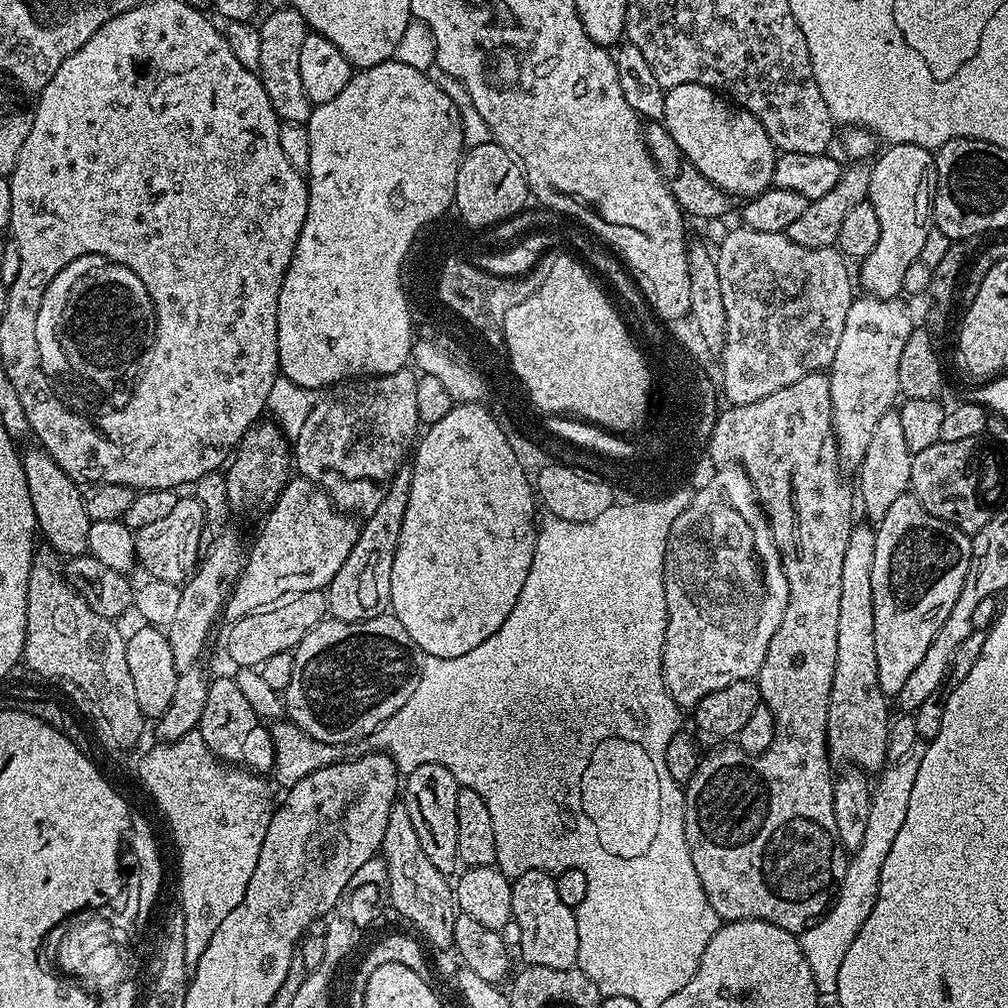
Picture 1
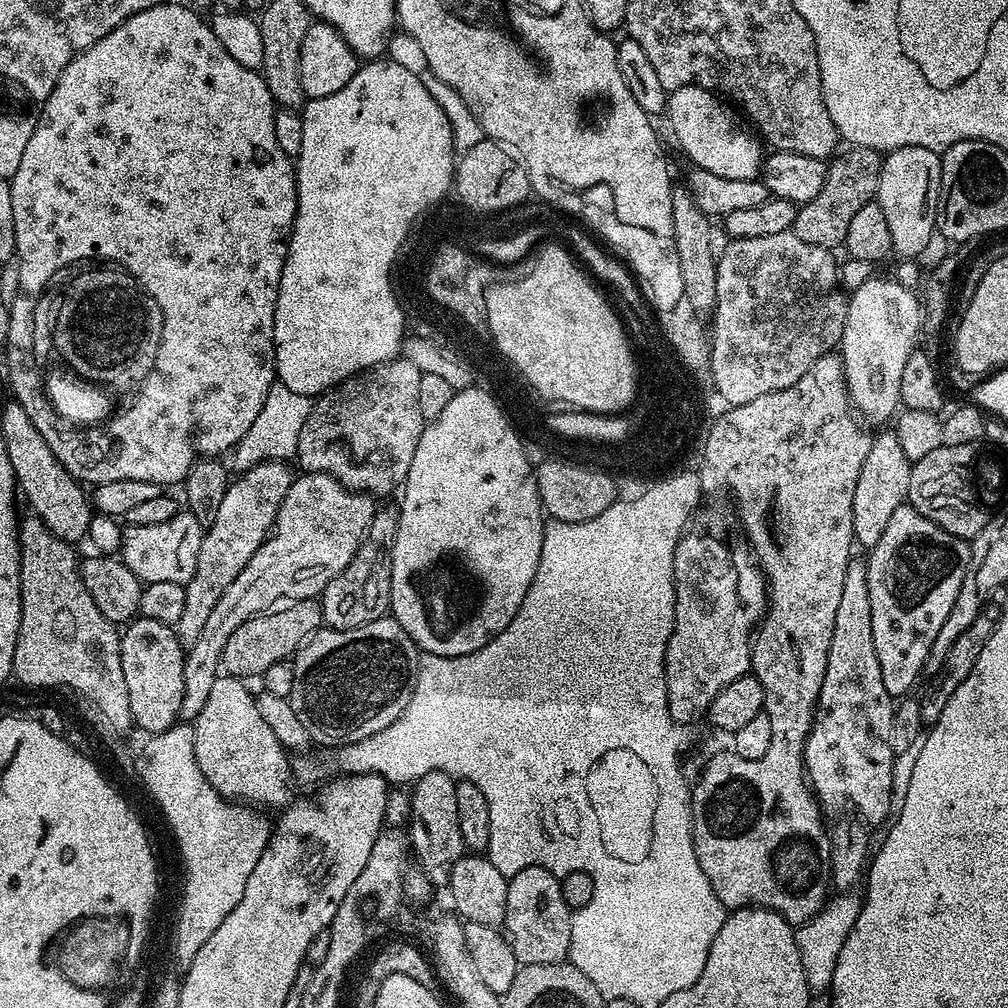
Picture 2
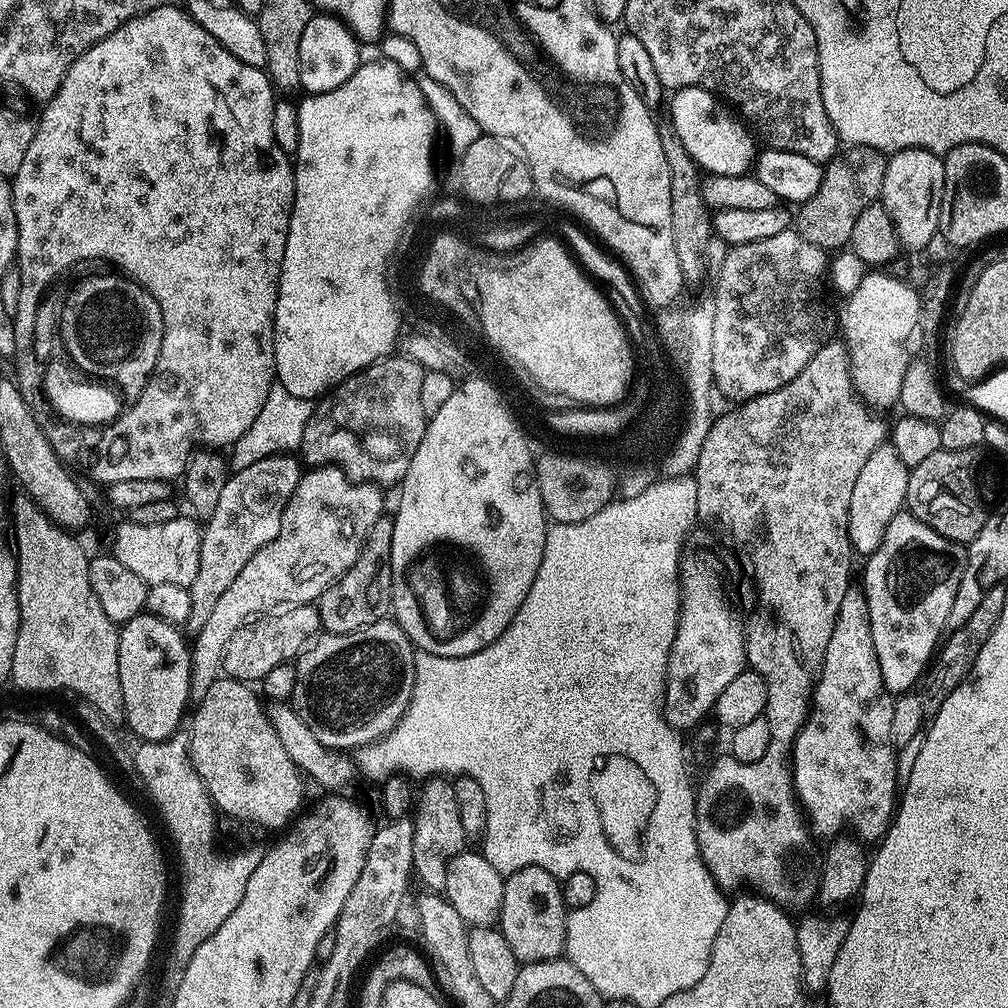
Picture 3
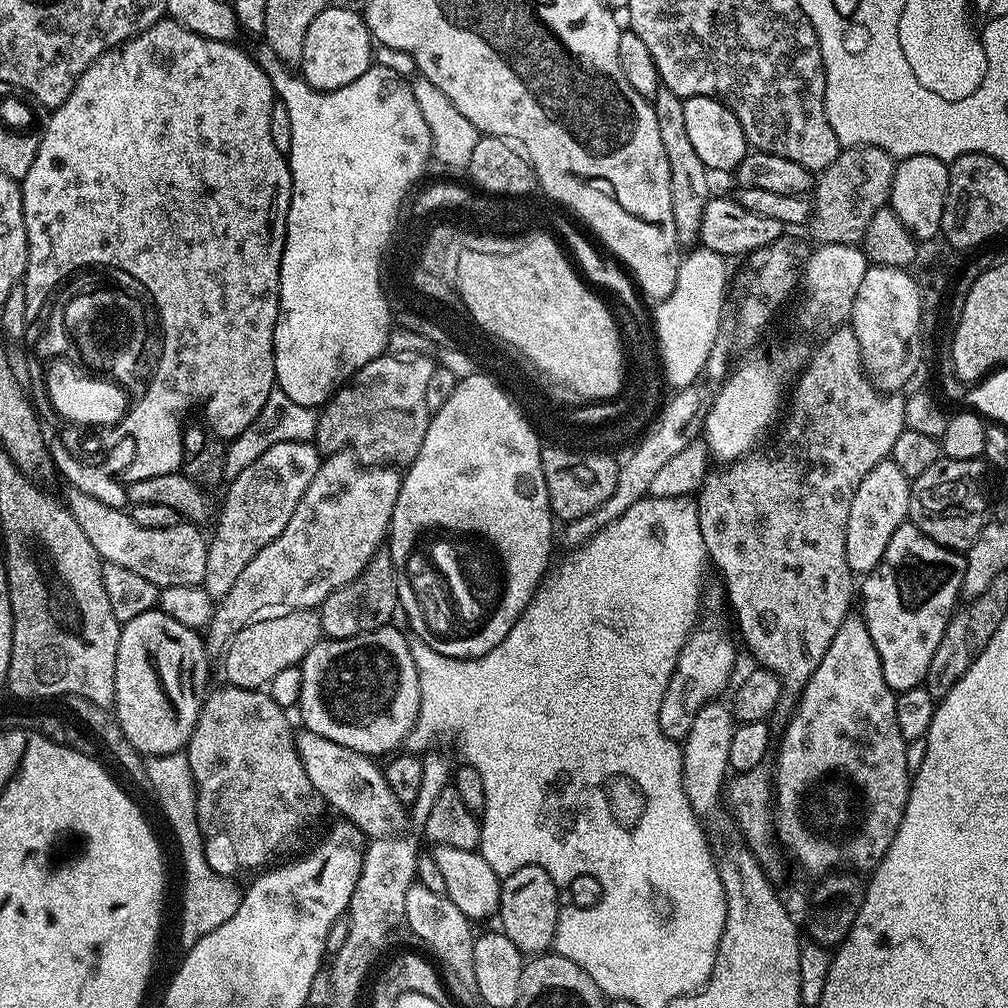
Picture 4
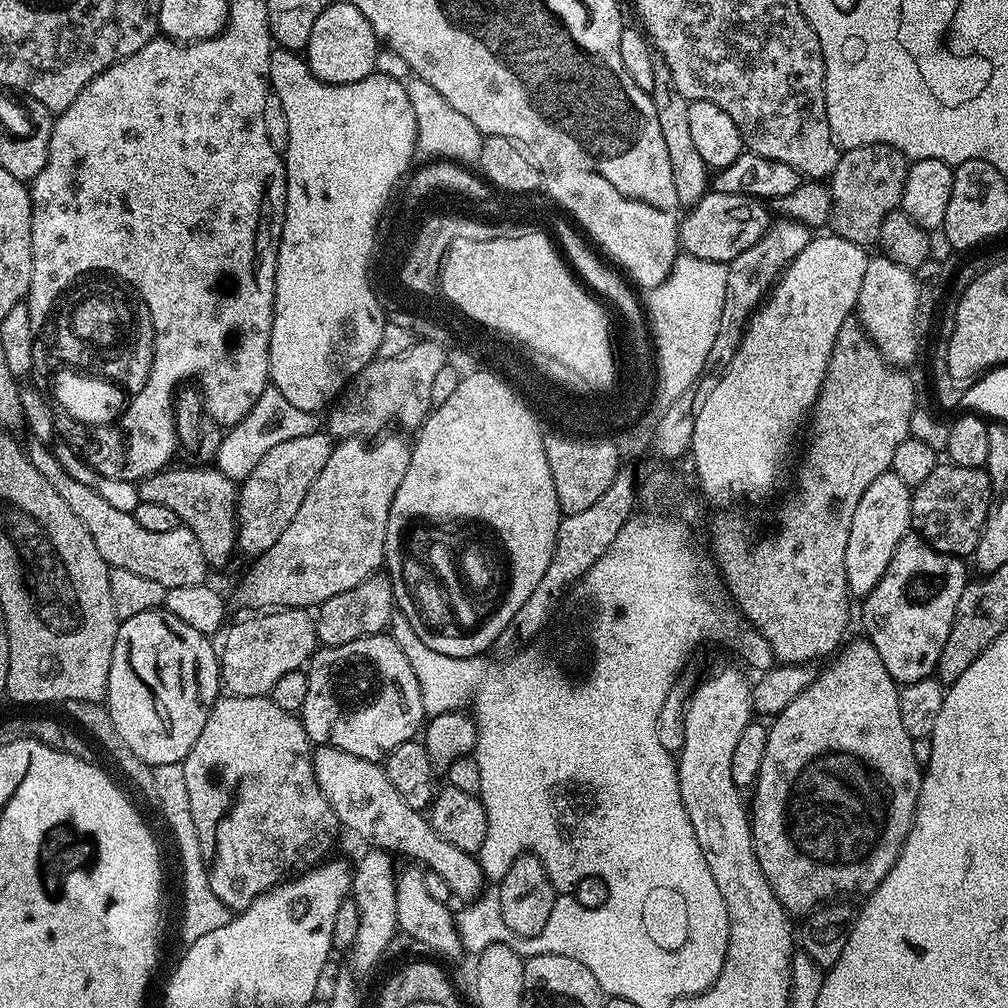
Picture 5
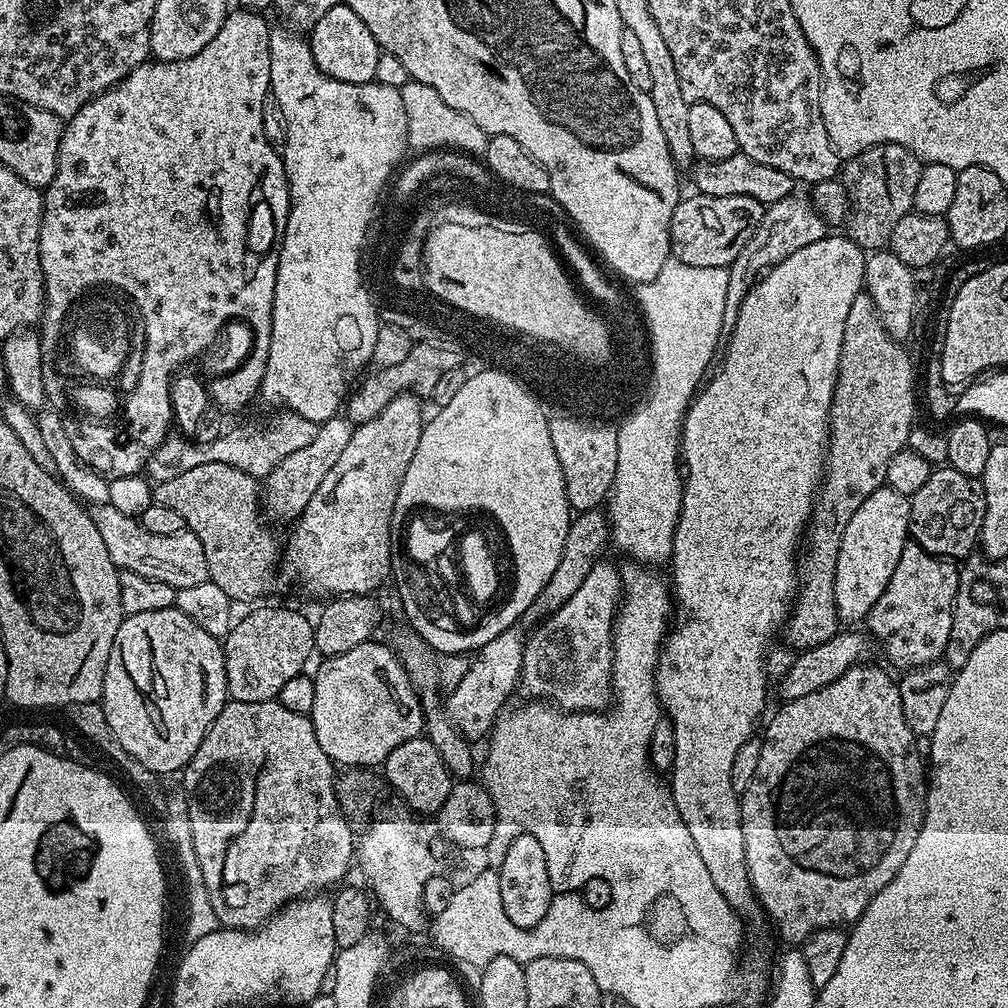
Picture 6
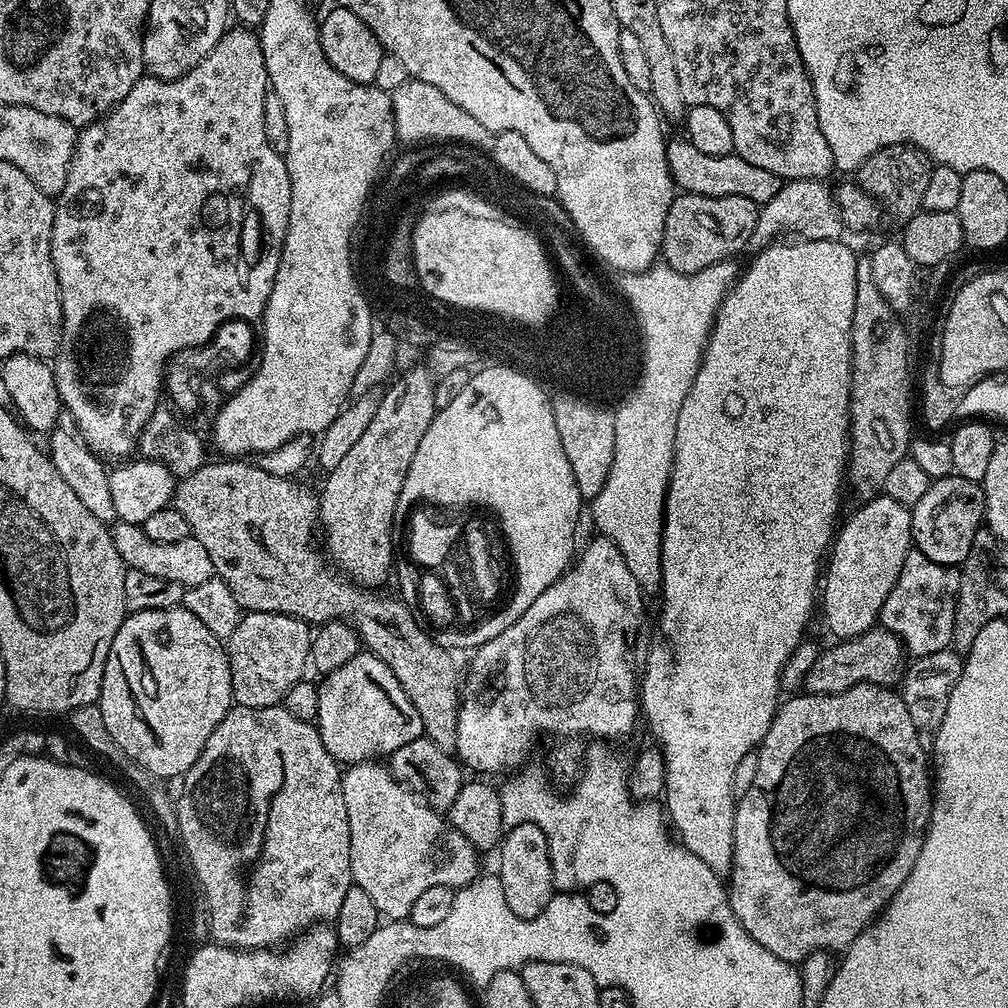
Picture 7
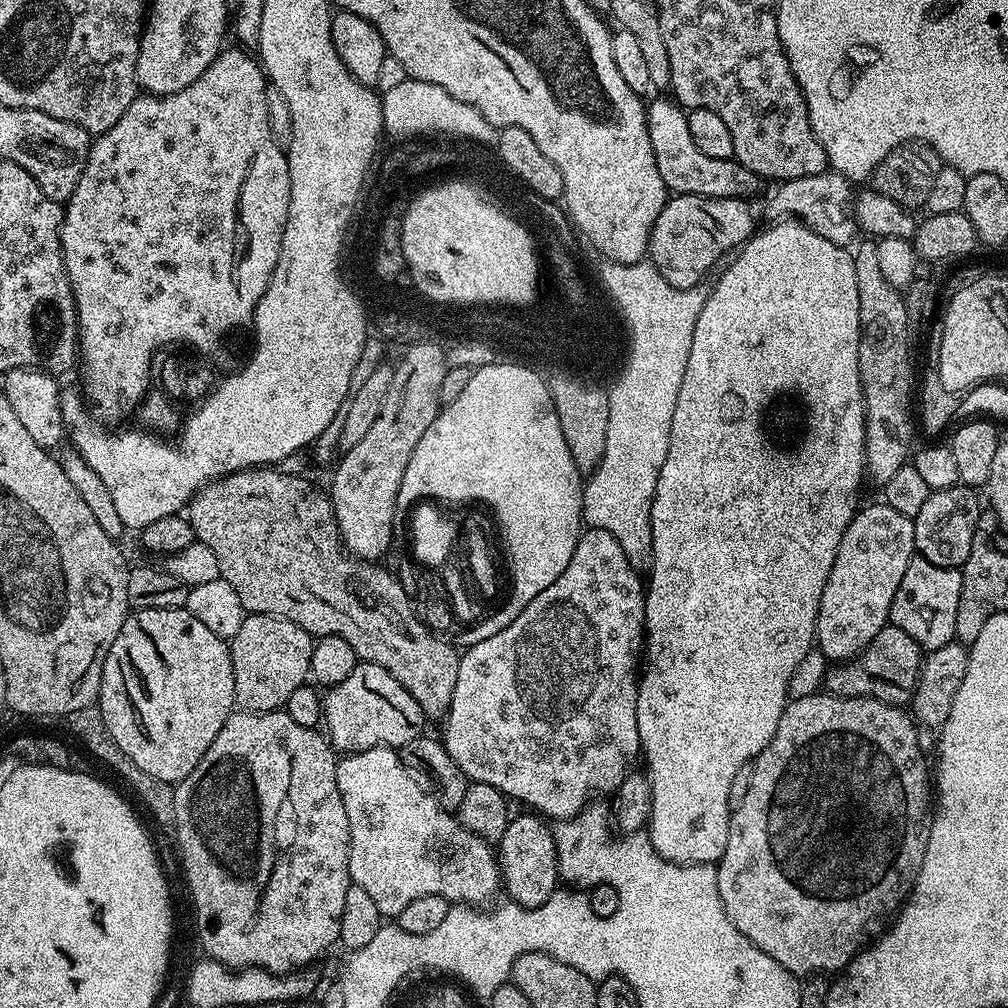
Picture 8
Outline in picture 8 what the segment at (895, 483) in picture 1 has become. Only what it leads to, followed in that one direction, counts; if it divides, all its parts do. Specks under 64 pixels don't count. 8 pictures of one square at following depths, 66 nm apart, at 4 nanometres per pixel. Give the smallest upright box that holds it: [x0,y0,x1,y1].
[815,502,917,662]

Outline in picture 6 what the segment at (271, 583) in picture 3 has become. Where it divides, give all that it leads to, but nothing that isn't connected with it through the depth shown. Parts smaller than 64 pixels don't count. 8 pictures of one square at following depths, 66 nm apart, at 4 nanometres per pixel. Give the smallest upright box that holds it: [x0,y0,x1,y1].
[282,392,426,598]

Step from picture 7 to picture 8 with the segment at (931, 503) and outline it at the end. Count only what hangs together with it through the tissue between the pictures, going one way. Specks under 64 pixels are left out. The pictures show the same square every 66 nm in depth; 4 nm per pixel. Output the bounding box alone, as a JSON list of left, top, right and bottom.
[914,486,982,569]

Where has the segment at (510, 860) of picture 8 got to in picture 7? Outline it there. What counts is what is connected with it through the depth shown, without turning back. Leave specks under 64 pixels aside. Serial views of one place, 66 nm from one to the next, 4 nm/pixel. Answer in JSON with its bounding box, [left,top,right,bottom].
[498,822,554,920]

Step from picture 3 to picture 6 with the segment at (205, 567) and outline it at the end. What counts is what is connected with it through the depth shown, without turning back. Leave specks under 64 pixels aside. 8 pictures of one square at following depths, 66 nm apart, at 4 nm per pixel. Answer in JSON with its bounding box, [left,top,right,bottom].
[262,415,353,521]

